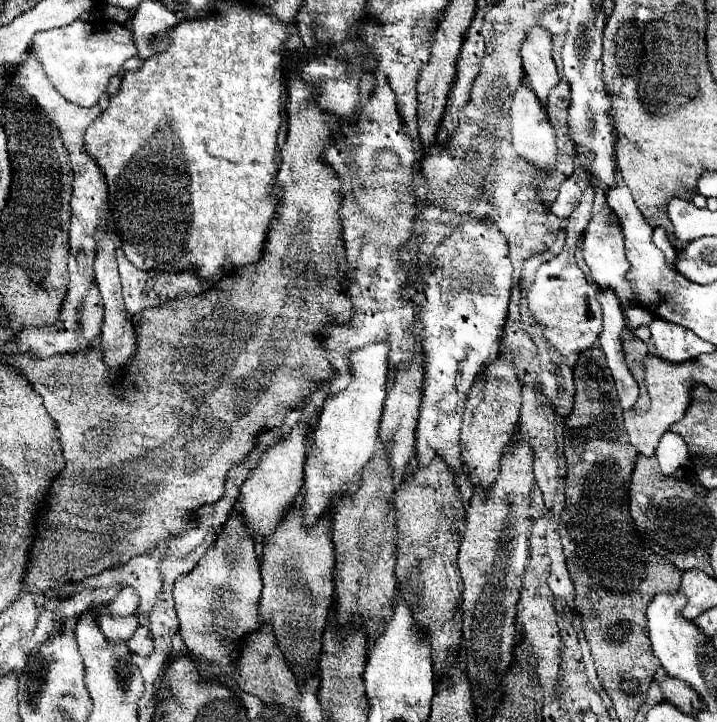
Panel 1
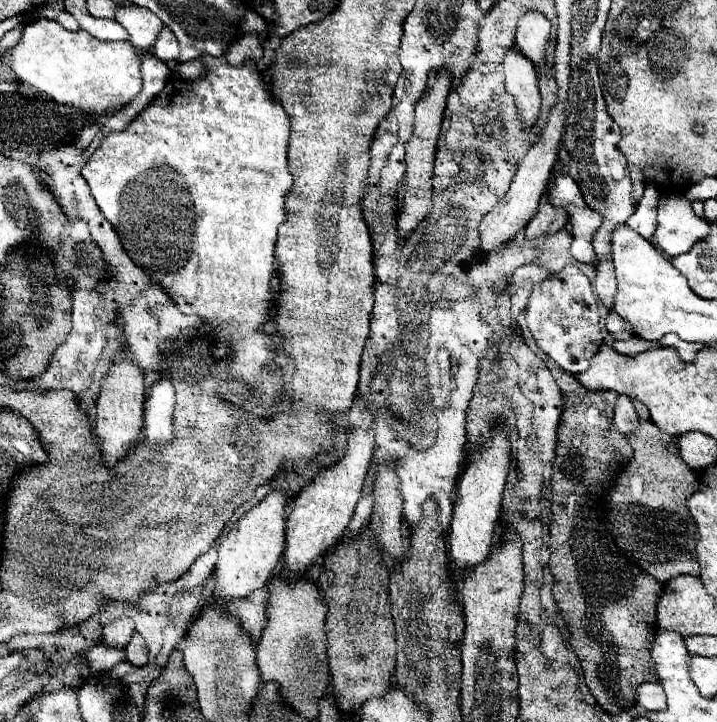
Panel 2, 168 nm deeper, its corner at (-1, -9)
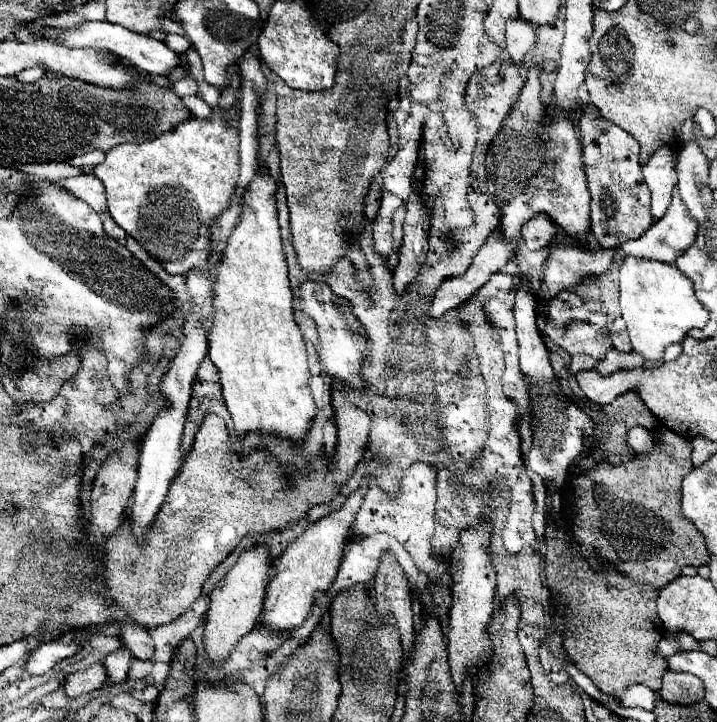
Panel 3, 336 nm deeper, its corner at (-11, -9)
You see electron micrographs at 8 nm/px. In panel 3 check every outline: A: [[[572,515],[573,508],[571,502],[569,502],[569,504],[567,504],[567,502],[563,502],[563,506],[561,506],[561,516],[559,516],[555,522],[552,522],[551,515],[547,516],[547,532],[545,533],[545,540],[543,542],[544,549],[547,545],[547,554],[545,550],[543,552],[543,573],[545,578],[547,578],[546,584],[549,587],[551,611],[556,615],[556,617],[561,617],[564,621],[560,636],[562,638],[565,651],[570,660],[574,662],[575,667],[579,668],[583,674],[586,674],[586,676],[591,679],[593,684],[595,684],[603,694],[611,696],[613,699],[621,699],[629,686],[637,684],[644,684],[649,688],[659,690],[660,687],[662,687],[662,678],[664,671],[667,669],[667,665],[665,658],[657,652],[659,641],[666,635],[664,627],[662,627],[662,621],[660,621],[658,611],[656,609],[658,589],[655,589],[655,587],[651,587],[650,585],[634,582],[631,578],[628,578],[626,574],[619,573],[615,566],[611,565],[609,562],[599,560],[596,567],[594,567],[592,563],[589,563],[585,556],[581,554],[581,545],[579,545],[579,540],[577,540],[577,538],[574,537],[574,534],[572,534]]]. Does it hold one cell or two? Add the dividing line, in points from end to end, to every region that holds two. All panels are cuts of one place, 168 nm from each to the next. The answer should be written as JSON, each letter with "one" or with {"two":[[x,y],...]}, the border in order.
{"A":"one"}

